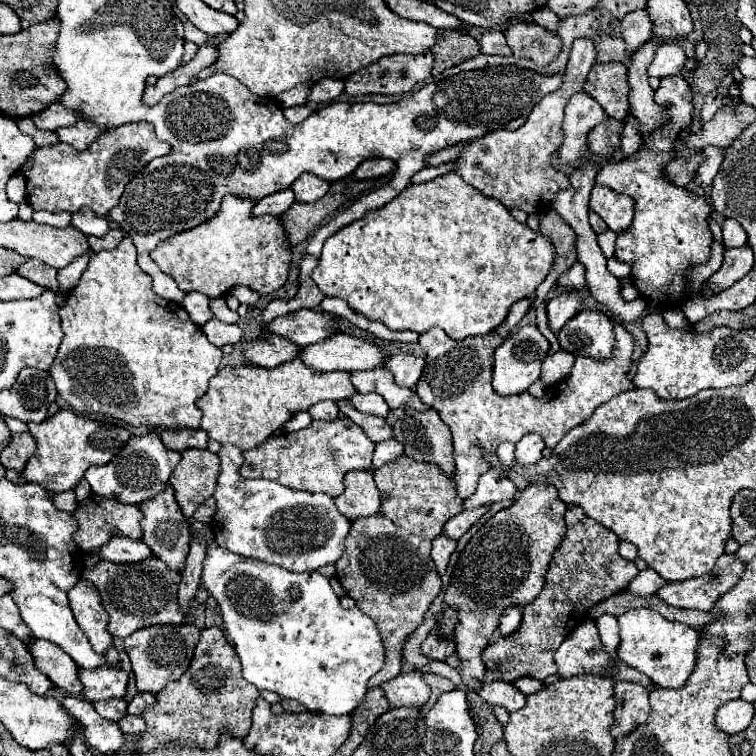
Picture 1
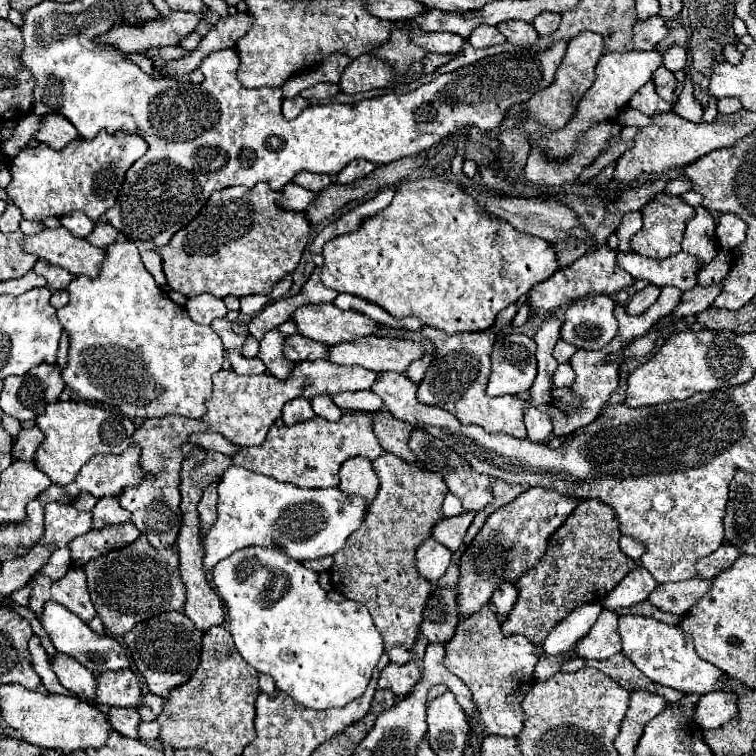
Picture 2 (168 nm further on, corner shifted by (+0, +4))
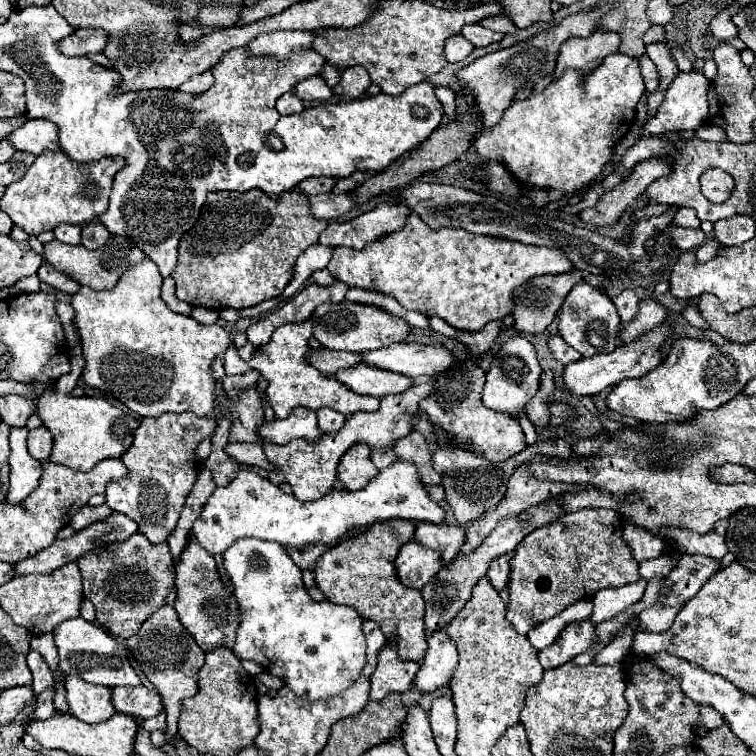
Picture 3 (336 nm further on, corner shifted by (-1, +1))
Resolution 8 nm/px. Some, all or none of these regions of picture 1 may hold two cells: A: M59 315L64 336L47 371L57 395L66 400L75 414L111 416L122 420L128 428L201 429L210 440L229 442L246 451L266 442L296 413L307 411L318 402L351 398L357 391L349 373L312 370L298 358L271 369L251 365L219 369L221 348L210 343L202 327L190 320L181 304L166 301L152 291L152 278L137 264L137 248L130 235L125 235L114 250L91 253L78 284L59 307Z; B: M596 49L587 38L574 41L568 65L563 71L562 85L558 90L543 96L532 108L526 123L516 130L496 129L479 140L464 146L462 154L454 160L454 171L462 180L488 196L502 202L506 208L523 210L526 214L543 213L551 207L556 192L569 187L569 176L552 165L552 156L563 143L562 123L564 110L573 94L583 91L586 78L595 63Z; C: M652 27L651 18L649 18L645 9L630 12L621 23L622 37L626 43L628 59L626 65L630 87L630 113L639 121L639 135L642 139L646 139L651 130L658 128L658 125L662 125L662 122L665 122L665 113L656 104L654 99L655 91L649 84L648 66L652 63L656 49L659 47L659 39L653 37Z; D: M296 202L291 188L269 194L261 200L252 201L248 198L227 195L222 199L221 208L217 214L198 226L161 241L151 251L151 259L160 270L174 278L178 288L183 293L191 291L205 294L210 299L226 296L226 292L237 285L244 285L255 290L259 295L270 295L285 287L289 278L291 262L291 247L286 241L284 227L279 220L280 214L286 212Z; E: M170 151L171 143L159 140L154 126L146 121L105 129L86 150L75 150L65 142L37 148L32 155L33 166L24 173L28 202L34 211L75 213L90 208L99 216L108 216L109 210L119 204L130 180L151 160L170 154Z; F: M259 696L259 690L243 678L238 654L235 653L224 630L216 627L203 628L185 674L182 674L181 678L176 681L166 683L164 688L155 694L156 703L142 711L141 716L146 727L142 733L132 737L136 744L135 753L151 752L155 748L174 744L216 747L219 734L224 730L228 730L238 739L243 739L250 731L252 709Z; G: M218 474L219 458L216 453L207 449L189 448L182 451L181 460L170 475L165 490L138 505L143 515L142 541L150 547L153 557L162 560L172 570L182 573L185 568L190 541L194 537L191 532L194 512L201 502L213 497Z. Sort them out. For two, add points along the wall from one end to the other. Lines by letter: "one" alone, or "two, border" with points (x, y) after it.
A: two, border (219, 369), (209, 380), (206, 391), (195, 402), (195, 405), (202, 412), (200, 428)
B: one
C: two, border (653, 37), (633, 53), (629, 59)
D: two, border (255, 201), (251, 210), (253, 215), (268, 214), (278, 217)
E: one
F: one
G: two, border (169, 485), (174, 492), (175, 500), (182, 513), (190, 521)

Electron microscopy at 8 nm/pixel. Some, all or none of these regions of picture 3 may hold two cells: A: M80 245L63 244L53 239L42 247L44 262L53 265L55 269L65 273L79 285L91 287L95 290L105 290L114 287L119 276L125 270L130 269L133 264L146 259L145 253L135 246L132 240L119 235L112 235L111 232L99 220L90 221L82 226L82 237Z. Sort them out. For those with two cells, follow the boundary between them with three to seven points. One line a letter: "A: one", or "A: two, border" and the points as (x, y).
A: two, border (111, 234), (100, 247), (93, 250), (81, 244)

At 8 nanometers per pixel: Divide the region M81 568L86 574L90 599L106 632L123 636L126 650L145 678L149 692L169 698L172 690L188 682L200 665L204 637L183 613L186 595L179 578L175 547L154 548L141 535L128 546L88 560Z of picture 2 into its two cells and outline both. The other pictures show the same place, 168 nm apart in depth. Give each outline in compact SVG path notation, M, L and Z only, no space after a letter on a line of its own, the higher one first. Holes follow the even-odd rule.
M144 535L128 546L114 549L103 556L88 560L81 566L87 578L90 599L94 603L106 632L114 636L123 636L138 622L152 617L159 617L163 612L183 611L186 603L185 587L179 578L179 556L175 547L154 548Z
M183 611L163 612L159 617L138 622L123 635L126 650L145 678L149 692L165 699L170 697L174 688L188 682L200 665L203 637L204 633L194 626Z

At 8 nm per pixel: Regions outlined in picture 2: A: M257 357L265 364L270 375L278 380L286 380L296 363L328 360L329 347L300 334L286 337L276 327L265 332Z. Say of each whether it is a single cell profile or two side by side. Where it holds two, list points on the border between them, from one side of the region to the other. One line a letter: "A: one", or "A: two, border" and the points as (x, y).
A: two, border (287, 337), (283, 343), (283, 354), (291, 362), (295, 363)

